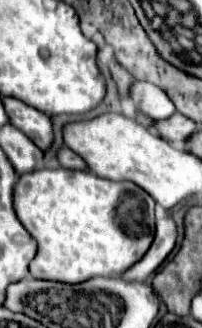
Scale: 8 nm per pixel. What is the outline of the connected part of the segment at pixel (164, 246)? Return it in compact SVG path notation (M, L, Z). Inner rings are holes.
M166 215L164 219L160 219L156 223L154 241L152 241L148 253L142 257L142 261L138 261L126 273L122 273L122 279L126 279L126 281L144 281L146 277L150 277L162 265L162 261L170 255L170 251L174 249L176 237L178 237L176 223L174 223L172 215Z

